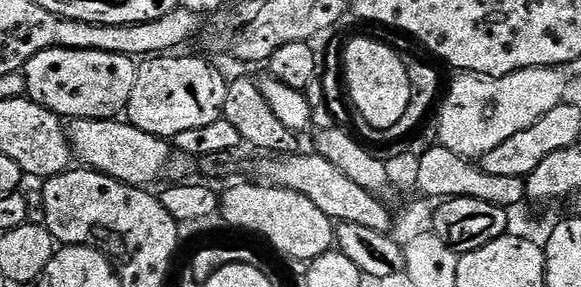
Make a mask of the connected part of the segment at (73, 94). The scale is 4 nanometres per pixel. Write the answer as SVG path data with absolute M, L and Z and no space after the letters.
M51 48L34 54L24 65L22 71L28 87L26 96L38 106L49 108L61 118L72 120L110 120L119 117L130 102L130 90L134 90L137 61L131 56L110 54L102 50L70 50Z

